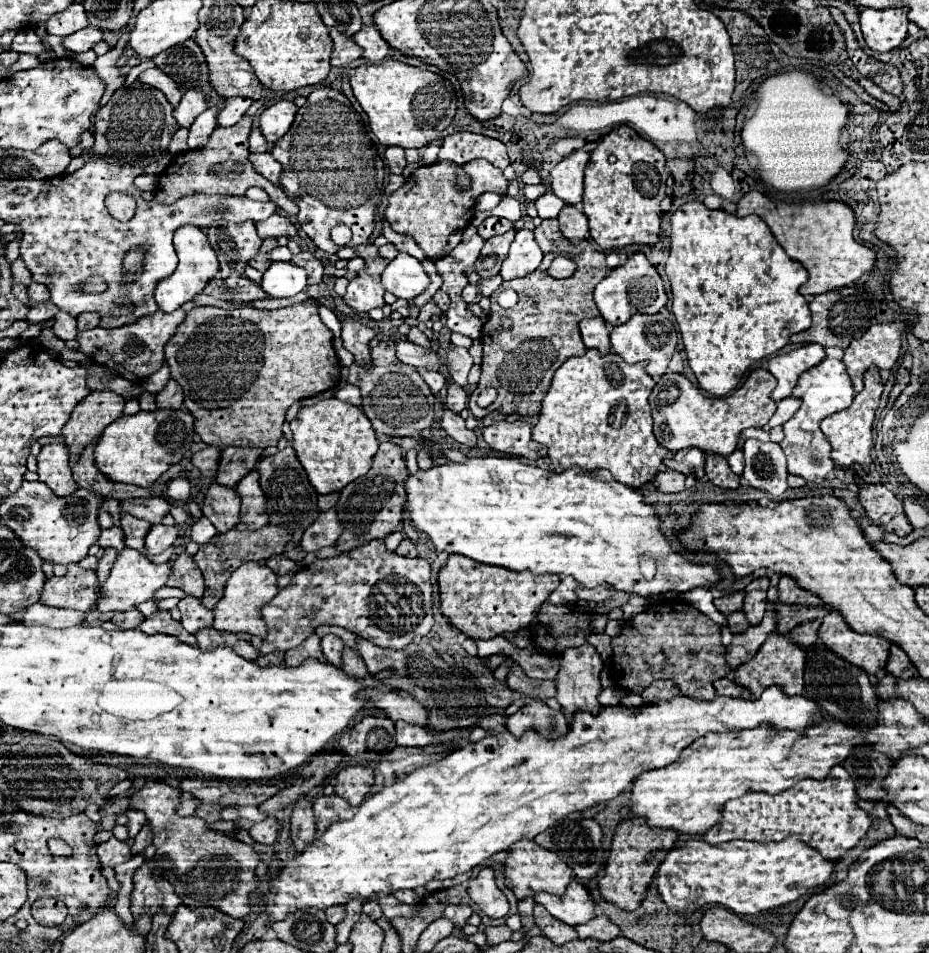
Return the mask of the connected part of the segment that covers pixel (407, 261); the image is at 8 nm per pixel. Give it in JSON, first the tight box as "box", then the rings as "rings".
{"box":[382,253,428,301],"rings":[[[398,253],[382,273],[382,287],[406,301],[420,295],[428,283],[428,275],[420,261],[408,253]]]}

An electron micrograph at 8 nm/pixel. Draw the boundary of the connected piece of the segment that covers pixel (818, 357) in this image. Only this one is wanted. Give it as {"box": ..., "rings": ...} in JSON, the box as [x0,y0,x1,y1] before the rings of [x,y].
{"box":[768,343,826,401],"rings":[[[818,343],[802,345],[794,351],[790,351],[790,353],[772,357],[770,363],[768,363],[768,371],[776,377],[778,387],[772,391],[770,397],[774,397],[774,401],[790,397],[794,387],[796,387],[796,381],[798,381],[800,373],[818,365],[824,357],[826,357],[824,347],[818,345]]]}

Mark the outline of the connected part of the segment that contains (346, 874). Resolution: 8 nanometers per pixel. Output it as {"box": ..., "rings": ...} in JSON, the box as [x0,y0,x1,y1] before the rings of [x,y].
{"box":[264,685,824,921],"rings":[[[774,685],[766,687],[764,693],[752,701],[722,695],[712,701],[700,701],[676,695],[670,701],[640,707],[600,707],[596,715],[578,711],[572,715],[568,733],[554,741],[532,733],[532,729],[530,733],[524,733],[524,737],[514,737],[508,731],[490,735],[478,743],[468,743],[450,751],[436,765],[420,767],[404,779],[386,785],[380,793],[364,799],[352,819],[330,825],[324,835],[316,837],[282,869],[276,879],[272,879],[272,887],[266,891],[264,901],[272,921],[280,921],[288,913],[294,913],[294,909],[326,909],[332,905],[344,905],[350,899],[366,903],[372,901],[372,897],[384,897],[398,889],[416,889],[432,879],[452,879],[460,873],[472,871],[498,851],[510,849],[520,839],[534,839],[538,833],[574,811],[586,811],[598,803],[618,797],[642,771],[674,763],[680,753],[704,733],[742,731],[762,723],[770,725],[774,731],[790,729],[802,733],[822,717],[824,711],[816,701],[804,695],[784,695],[784,691]]]}

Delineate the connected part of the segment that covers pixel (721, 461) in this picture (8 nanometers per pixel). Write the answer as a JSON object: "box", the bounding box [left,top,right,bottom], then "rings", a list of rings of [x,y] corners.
{"box":[706,453,740,489],"rings":[[[714,453],[706,457],[706,477],[722,489],[736,489],[740,485],[740,477],[730,471],[726,457]]]}

